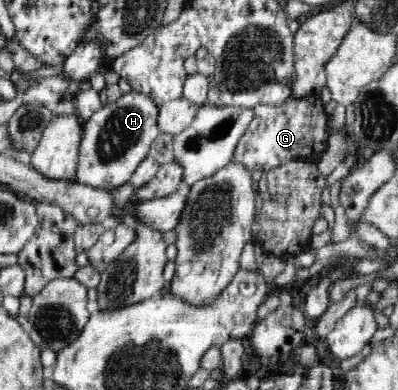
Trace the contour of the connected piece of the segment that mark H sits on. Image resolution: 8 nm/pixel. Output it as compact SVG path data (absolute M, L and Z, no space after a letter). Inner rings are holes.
M130 90L116 101L108 102L83 124L83 137L79 149L79 165L76 182L112 191L130 181L132 173L148 155L150 145L161 133L157 124L159 106L152 98Z

